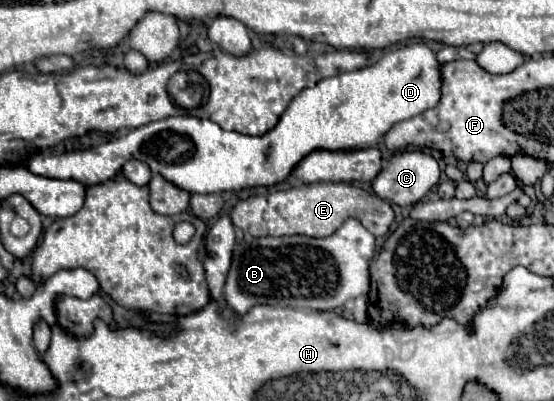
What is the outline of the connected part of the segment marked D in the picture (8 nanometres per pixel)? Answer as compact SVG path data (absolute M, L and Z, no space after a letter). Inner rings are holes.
M409 43L401 45L387 55L383 55L377 63L351 71L351 73L339 73L335 77L321 79L315 87L303 89L285 109L285 113L279 117L279 123L267 131L265 135L243 135L237 131L225 131L211 119L199 119L193 115L183 117L167 117L161 121L147 123L143 127L131 129L125 137L107 141L103 145L97 145L87 151L73 151L63 155L49 155L37 153L29 161L29 171L43 177L53 179L75 179L83 185L97 185L113 179L123 163L127 163L131 157L137 161L143 161L151 167L151 171L163 175L169 183L175 187L181 187L189 193L223 193L223 191L241 191L251 187L271 187L283 183L301 159L313 151L355 151L355 149L367 149L373 147L379 137L383 137L395 123L411 119L415 115L421 115L423 111L435 107L441 97L441 77L439 77L439 61L435 53L427 47L427 43Z

